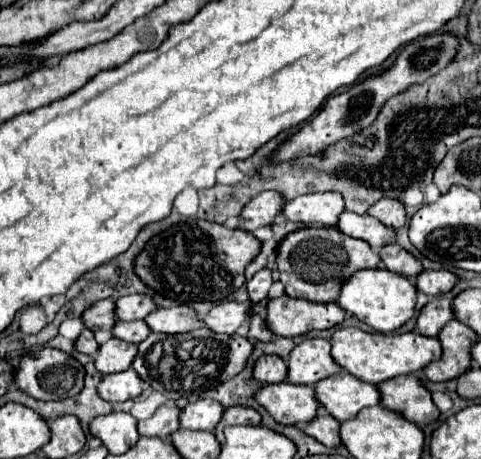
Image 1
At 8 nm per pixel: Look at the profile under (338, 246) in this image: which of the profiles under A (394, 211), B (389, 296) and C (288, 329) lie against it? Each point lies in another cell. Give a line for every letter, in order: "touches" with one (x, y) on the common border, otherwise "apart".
A: apart
B: touches (350, 277)
C: touches (309, 300)

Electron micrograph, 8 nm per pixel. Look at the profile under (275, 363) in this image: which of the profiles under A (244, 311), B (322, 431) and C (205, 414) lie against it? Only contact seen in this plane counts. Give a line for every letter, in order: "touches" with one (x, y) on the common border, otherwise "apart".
A: apart
B: apart
C: apart

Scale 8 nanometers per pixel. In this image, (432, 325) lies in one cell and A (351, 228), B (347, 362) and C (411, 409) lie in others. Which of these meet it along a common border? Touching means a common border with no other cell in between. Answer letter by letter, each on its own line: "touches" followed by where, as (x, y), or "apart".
A: apart
B: touches (425, 334)
C: apart

